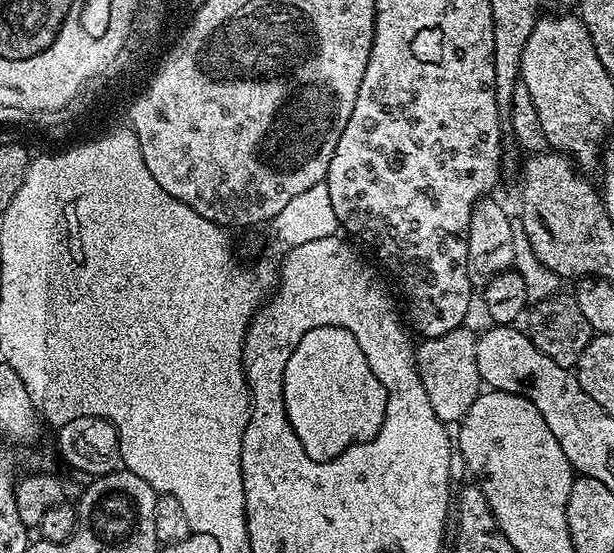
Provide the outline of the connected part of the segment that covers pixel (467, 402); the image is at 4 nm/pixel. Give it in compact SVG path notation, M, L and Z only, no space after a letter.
M462 325L453 332L445 332L445 336L423 338L417 346L415 362L419 365L421 384L425 384L433 412L437 412L445 424L462 422L469 408L473 408L473 400L477 400L481 393L481 379L477 372L477 334L467 329Z

